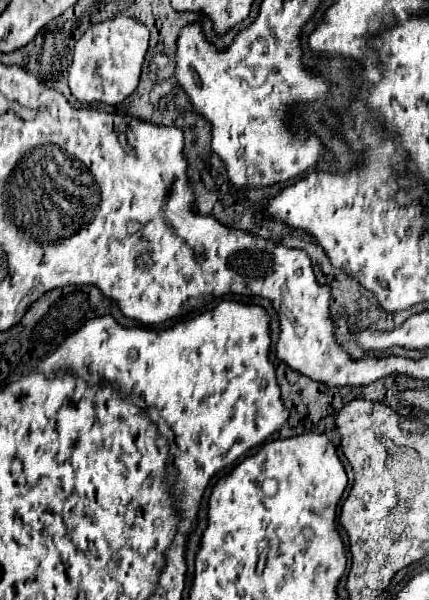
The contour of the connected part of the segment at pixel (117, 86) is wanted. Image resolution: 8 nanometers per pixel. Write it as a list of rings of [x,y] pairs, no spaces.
[[[118,16],[100,22],[100,26],[90,26],[74,48],[74,62],[68,76],[72,96],[82,104],[120,104],[138,86],[149,39],[149,30],[136,18]]]

